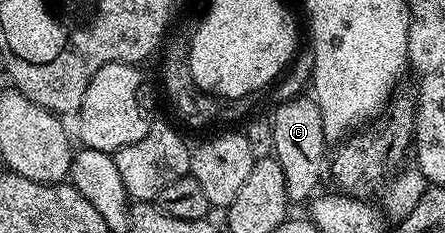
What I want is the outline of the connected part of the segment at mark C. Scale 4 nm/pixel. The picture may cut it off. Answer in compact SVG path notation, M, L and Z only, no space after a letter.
M314 96L291 97L276 107L275 114L270 114L269 120L273 127L273 156L281 163L281 171L285 171L287 200L291 203L306 202L320 188L319 180L325 177L325 158L329 153L321 107Z

